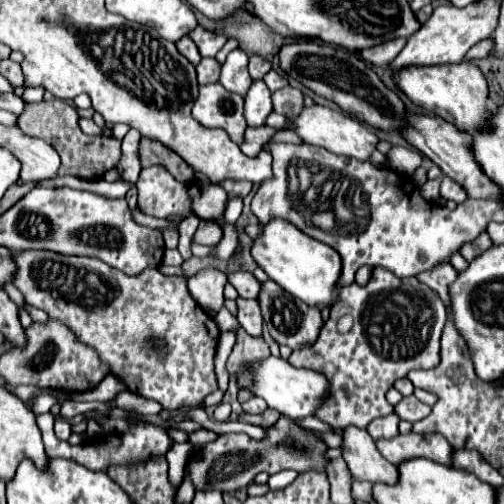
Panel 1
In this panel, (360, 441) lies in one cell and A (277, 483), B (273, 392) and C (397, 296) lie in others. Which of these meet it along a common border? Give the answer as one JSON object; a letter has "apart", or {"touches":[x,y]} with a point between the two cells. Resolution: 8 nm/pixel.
{"A":"apart","B":"apart","C":{"touches":[353,426]}}

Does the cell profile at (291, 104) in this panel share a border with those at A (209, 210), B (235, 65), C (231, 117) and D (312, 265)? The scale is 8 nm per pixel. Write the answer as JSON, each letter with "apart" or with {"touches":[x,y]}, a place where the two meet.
{"A":"apart","B":"apart","C":"apart","D":"apart"}

